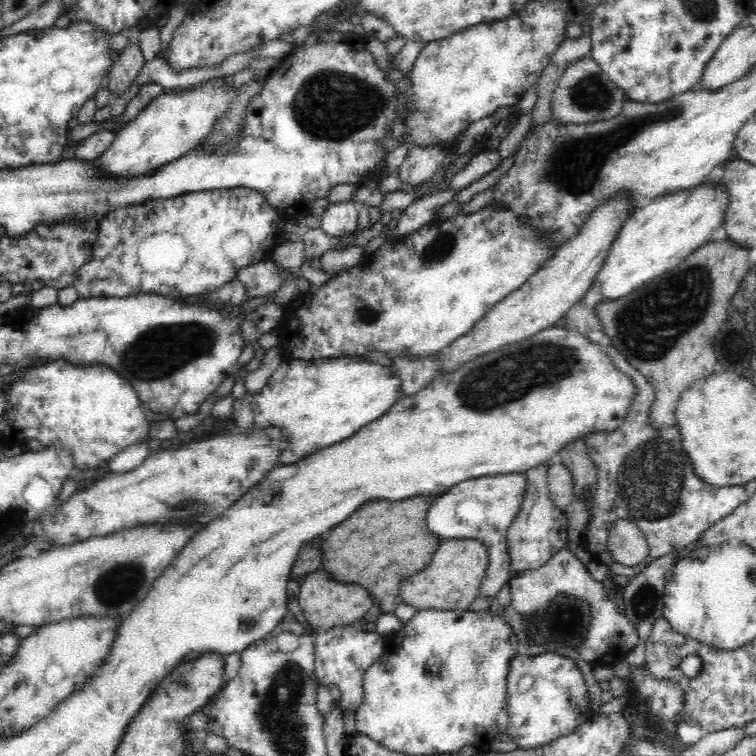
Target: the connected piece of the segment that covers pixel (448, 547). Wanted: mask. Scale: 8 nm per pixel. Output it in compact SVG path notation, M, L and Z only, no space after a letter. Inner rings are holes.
M456 539L450 542L444 542L438 546L434 560L426 570L422 570L420 574L414 574L410 578L406 578L400 586L400 600L404 604L413 606L417 611L435 608L436 610L458 610L466 609L471 604L476 605L476 601L480 600L480 588L484 584L486 570L489 563L489 554L485 544L479 540Z

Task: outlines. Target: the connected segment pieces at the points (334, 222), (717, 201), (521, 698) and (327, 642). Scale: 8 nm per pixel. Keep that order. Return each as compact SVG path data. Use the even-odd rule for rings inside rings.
M352 199L328 204L320 216L318 226L332 238L350 234L356 230L358 224L358 207L359 205Z
M702 182L690 190L676 190L641 203L626 219L598 271L596 286L606 300L626 296L658 274L678 266L708 241L722 236L729 192L721 182Z
M550 652L535 657L519 655L512 660L507 674L506 698L509 716L507 734L512 736L518 749L548 746L575 731L594 713L580 667L571 658ZM526 675L532 676L528 692L518 689L518 681Z
M349 625L334 626L332 630L317 632L315 635L315 675L317 676L318 686L338 686L341 692L338 706L342 709L342 713L351 712L354 715L362 702L364 675L368 668L373 666L374 662L384 654L385 636L376 631L366 632L361 630L359 626L351 627Z

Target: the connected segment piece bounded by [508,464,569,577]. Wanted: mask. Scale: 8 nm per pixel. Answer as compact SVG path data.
M542 464L524 472L527 478L527 491L522 510L508 530L508 551L510 551L511 571L513 577L544 566L550 558L566 547L568 541L568 522L565 512L554 506L549 497L547 472L550 464Z

